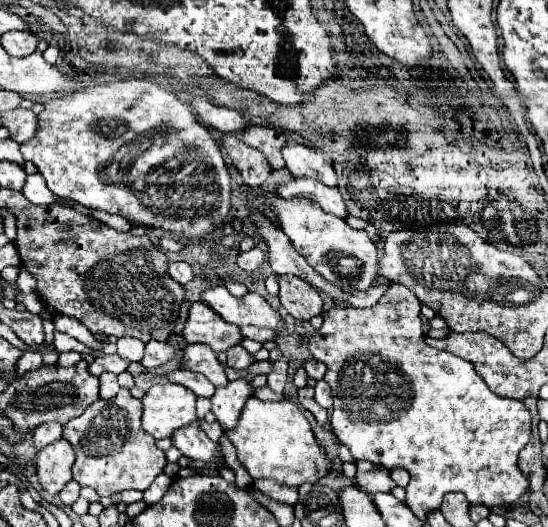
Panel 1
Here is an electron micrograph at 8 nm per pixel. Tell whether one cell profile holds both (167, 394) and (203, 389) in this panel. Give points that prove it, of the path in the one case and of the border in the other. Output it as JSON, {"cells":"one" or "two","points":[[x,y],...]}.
{"cells":"two","points":[[167,381],[169,381],[171,384],[178,384],[187,387],[190,391],[192,391],[193,394],[196,394],[197,396]]}

